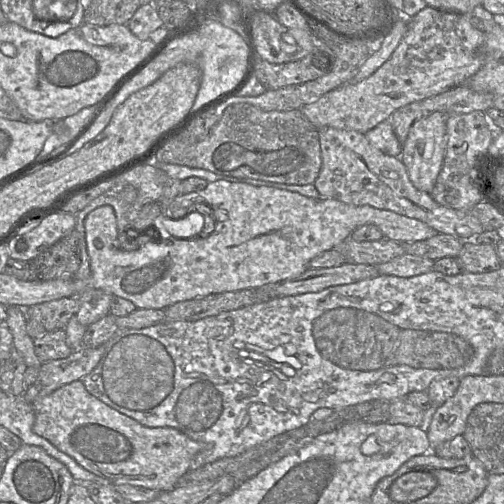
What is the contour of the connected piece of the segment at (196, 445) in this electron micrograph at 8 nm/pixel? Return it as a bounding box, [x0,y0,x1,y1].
[32,380,204,491]

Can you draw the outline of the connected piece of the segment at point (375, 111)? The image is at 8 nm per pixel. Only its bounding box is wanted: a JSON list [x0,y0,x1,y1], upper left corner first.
[300,6,484,134]

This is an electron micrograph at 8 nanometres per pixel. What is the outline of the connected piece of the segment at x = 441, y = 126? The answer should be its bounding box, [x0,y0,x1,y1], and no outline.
[401,112,448,193]

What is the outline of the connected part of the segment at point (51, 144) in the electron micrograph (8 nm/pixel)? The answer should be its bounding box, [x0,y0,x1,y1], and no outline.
[35,105,100,161]

